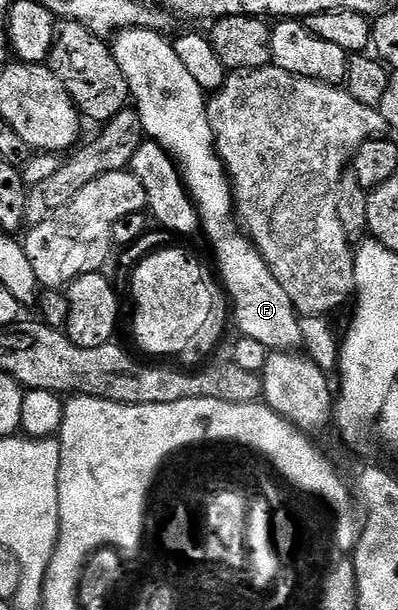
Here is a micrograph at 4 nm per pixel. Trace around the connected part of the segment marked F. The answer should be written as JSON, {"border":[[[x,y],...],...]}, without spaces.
{"border":[[[121,29],[111,42],[136,114],[142,119],[144,136],[157,141],[179,168],[184,188],[202,222],[202,233],[204,229],[216,252],[216,265],[232,300],[235,328],[245,337],[258,339],[270,351],[299,350],[303,346],[301,314],[296,312],[290,295],[286,295],[251,237],[234,220],[232,182],[216,151],[216,131],[205,90],[178,59],[175,44],[164,36],[155,29]]]}

